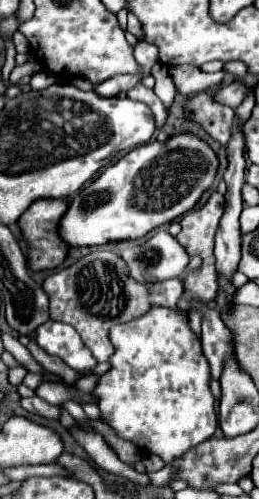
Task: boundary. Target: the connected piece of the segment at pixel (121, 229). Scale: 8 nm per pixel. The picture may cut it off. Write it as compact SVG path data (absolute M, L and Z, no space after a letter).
M182 132L166 142L148 142L132 152L128 152L124 158L120 158L114 166L108 166L100 178L96 178L92 184L80 190L80 194L70 198L70 208L60 220L60 236L72 246L98 246L106 242L120 242L120 240L136 240L148 234L150 230L172 222L174 218L182 216L184 212L192 210L200 196L212 186L216 172L218 172L218 156L216 152L200 140L192 132Z

